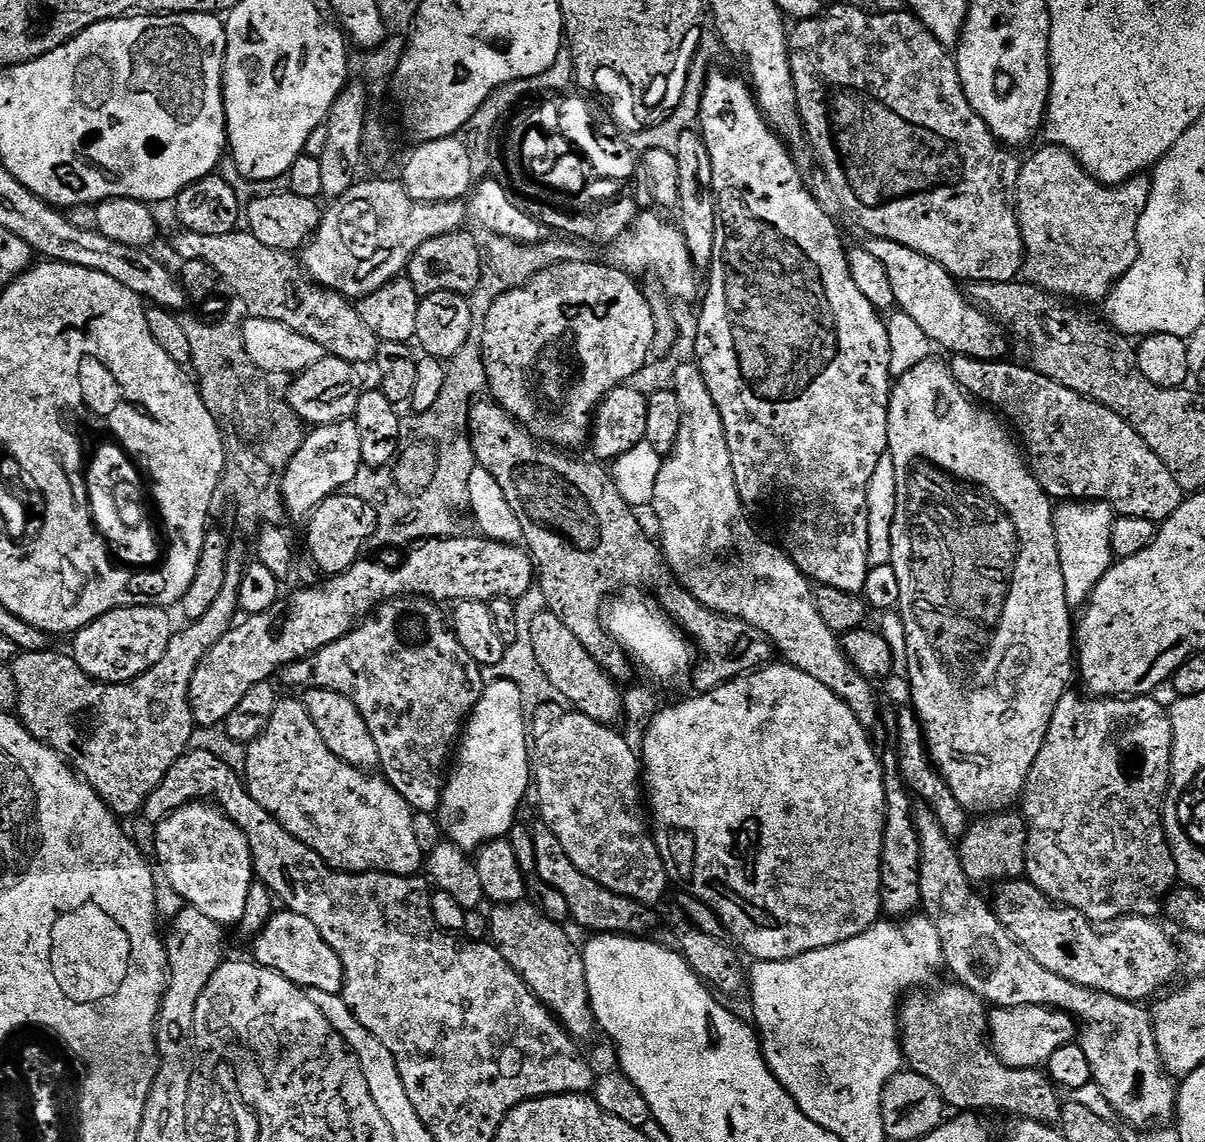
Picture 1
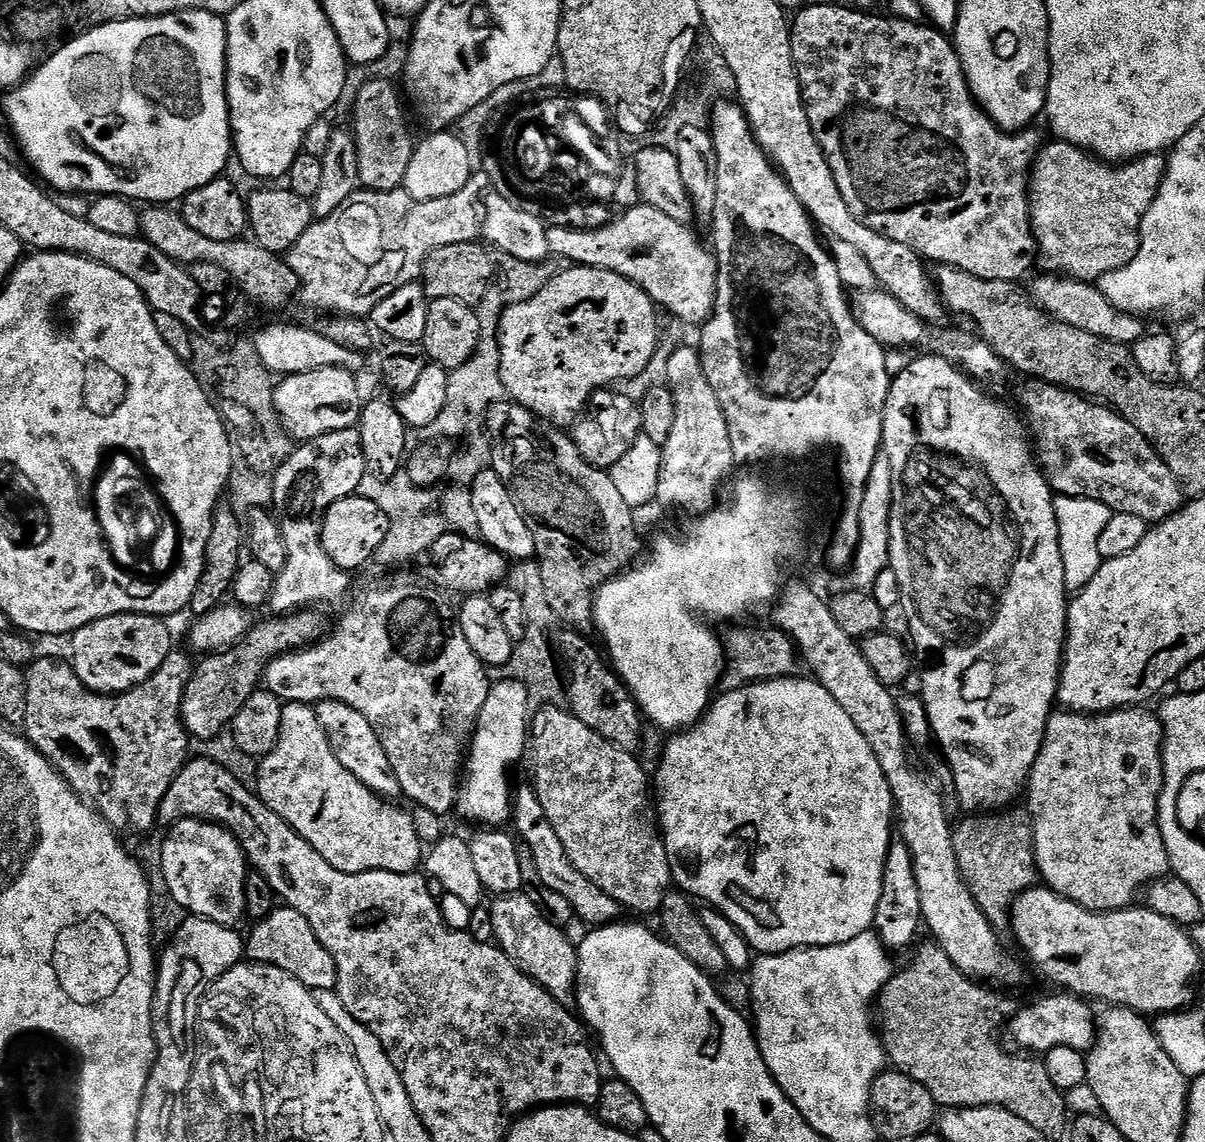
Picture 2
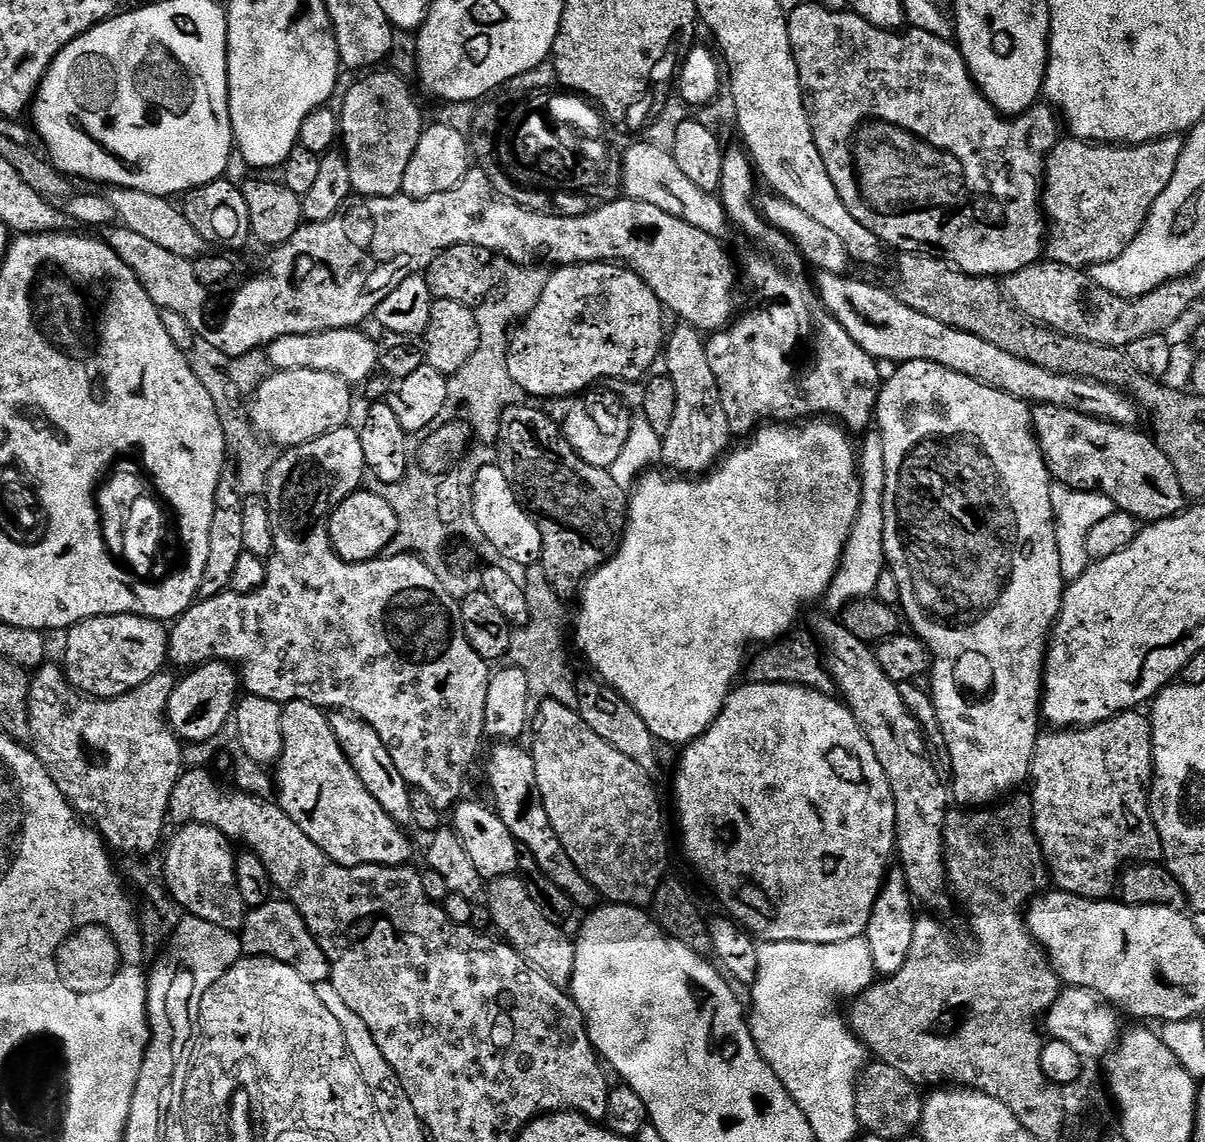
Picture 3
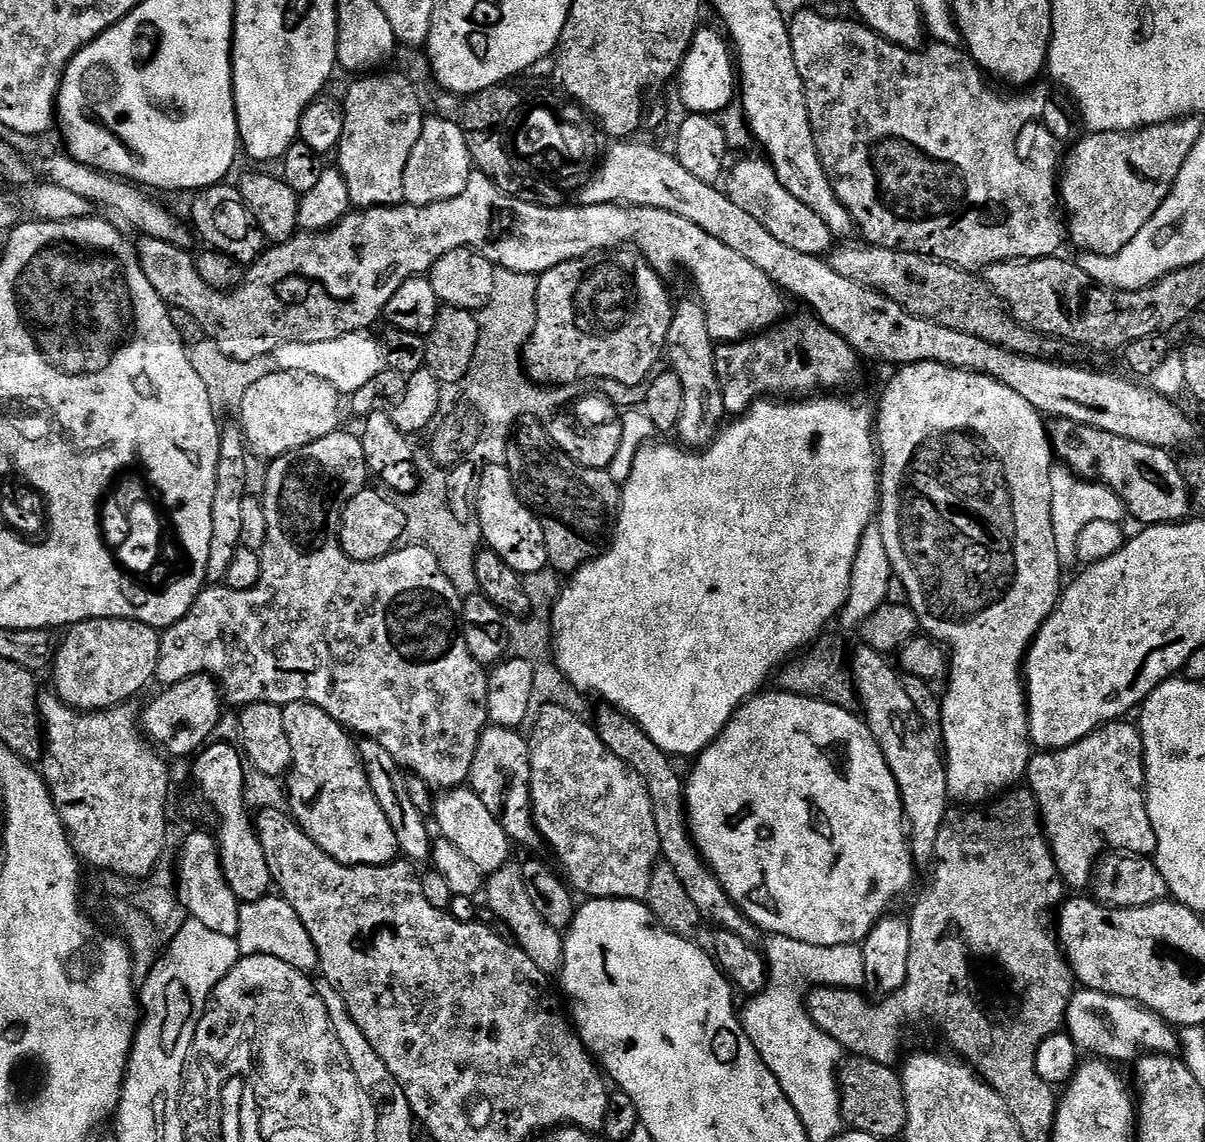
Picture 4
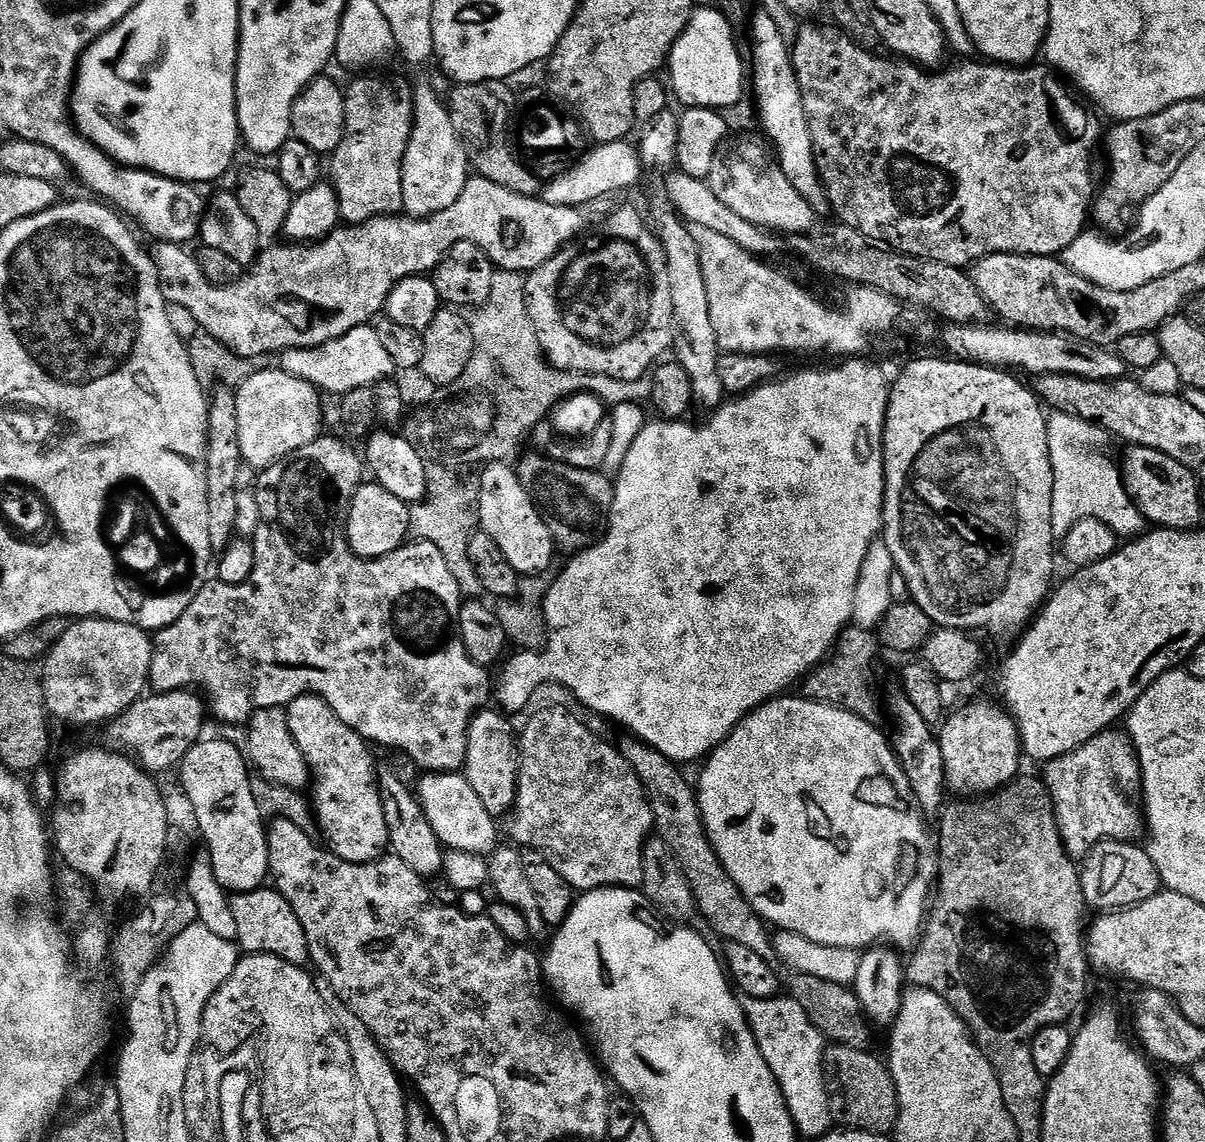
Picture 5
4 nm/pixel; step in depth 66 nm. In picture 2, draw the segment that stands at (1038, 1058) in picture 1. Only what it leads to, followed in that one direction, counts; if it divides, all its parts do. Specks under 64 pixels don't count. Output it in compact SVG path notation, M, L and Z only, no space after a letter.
M1056 994L1045 1000L1036 1000L1029 1008L1015 1013L1007 1021L1006 1032L1012 1035L1017 1049L1027 1050L1032 1054L1043 1054L1058 1046L1070 1046L1074 1050L1087 1053L1096 1043L1096 1019L1094 1012L1087 1008L1085 1001L1071 994Z

